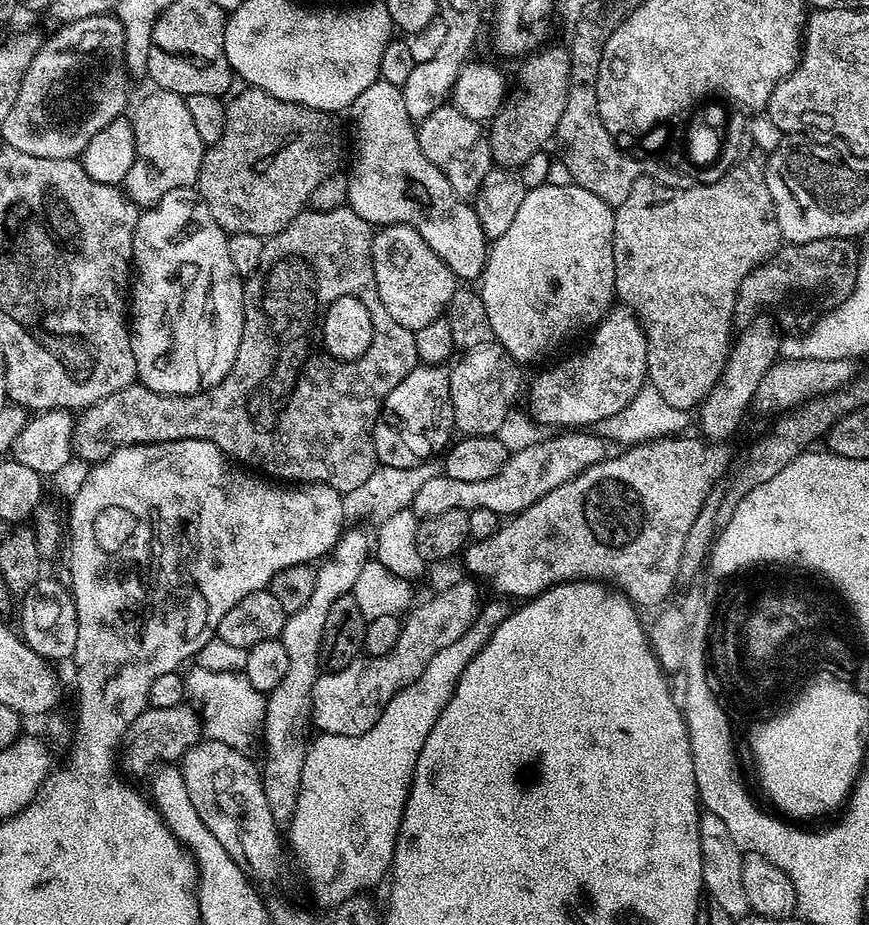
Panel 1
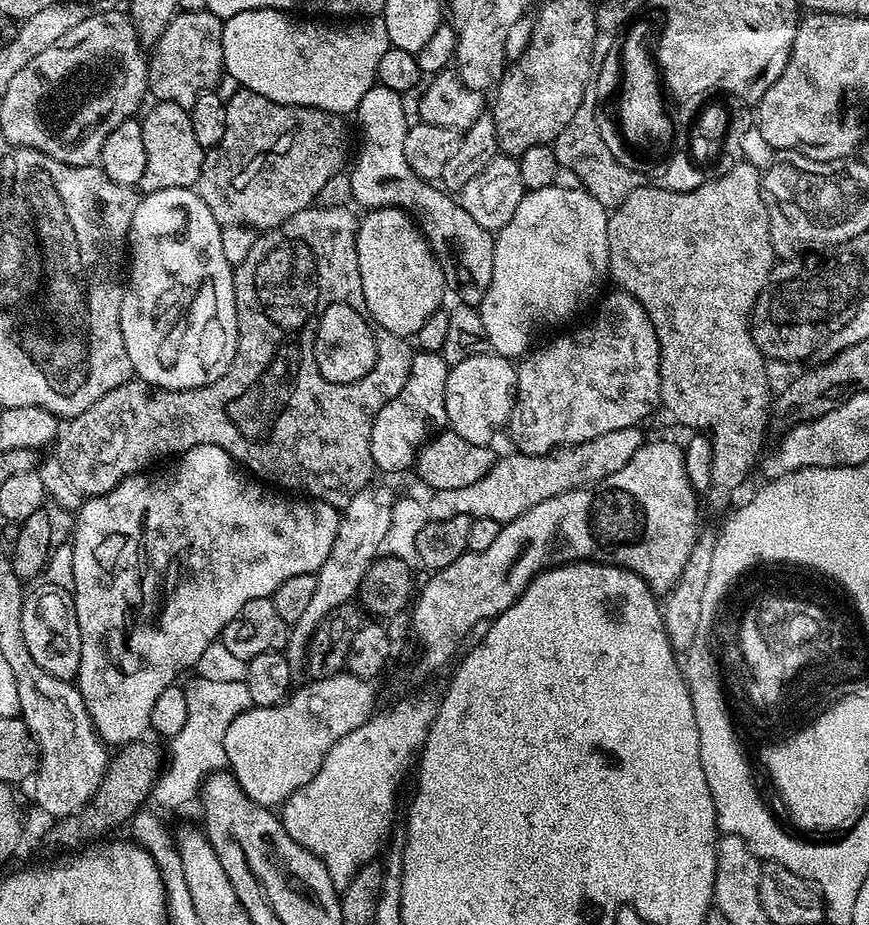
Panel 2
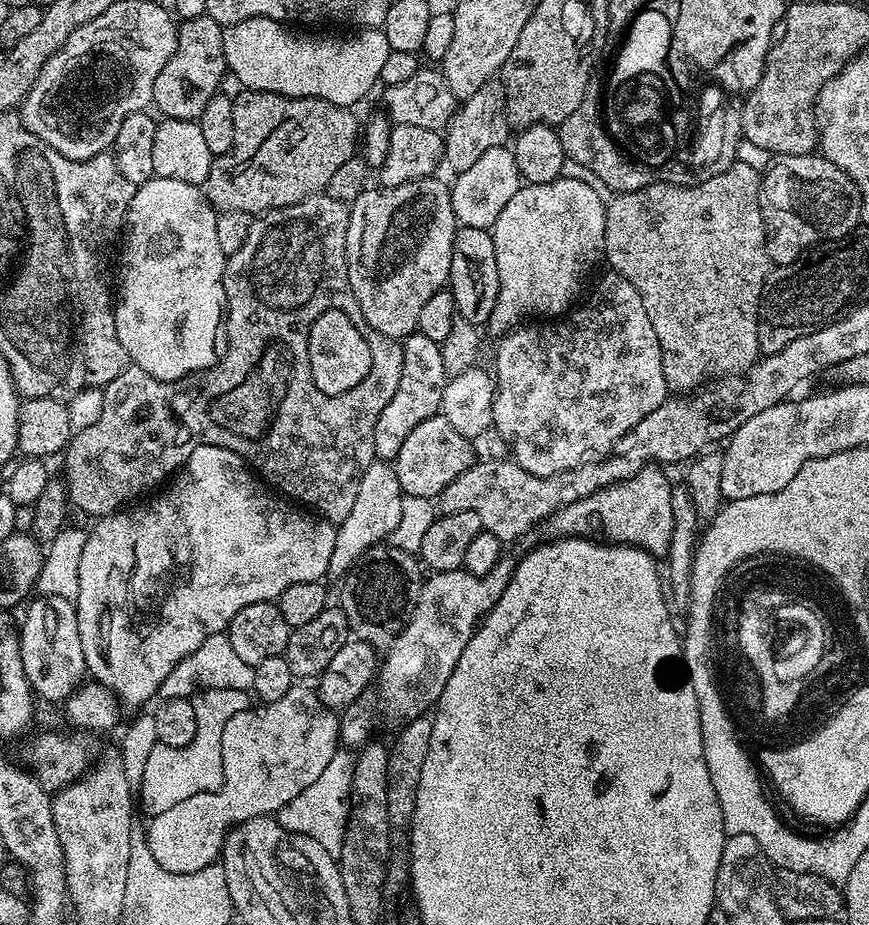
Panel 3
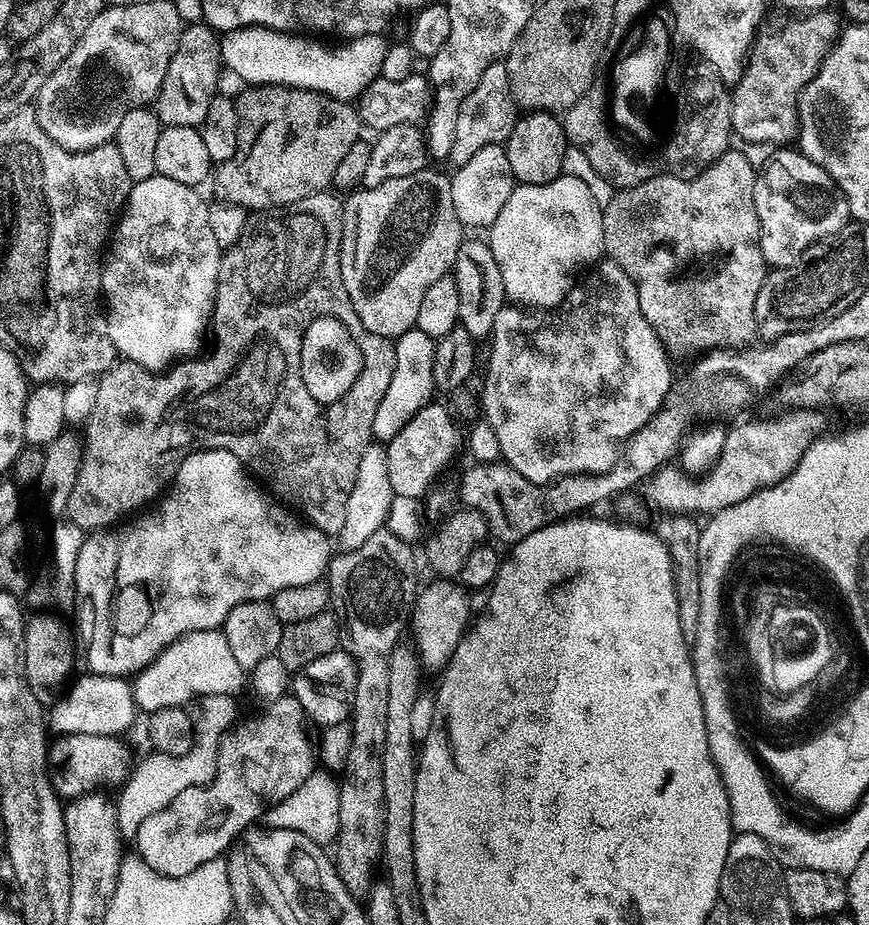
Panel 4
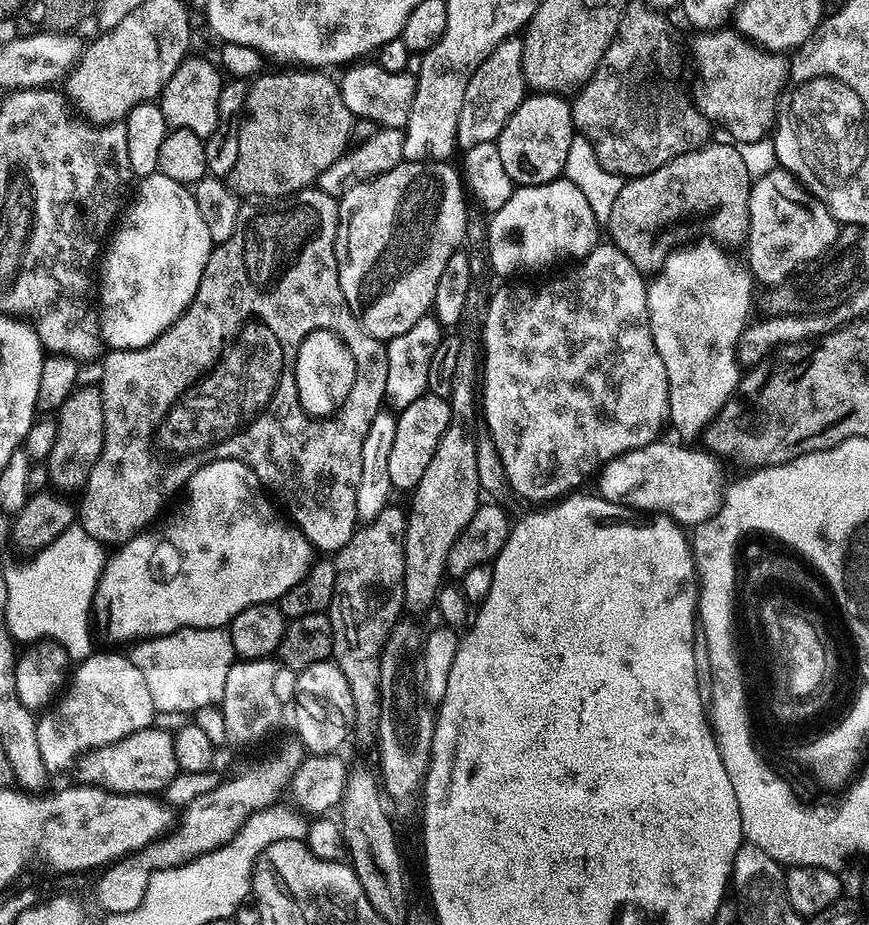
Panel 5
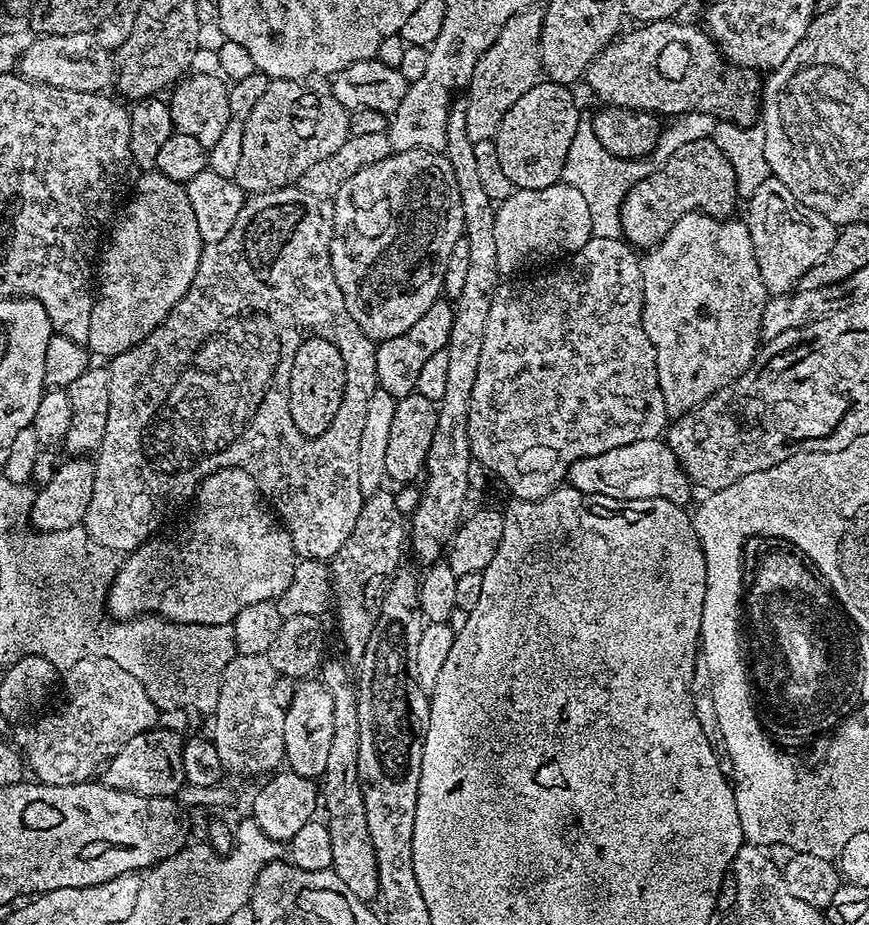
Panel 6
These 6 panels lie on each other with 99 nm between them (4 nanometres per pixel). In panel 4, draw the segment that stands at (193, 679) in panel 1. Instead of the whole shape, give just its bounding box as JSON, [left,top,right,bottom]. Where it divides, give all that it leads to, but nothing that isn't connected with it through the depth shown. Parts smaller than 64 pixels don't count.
[115,694,237,838]

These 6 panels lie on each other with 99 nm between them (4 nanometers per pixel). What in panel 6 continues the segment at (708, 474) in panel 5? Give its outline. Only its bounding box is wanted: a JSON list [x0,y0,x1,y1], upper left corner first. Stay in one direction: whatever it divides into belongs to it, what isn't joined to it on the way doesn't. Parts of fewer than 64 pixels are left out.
[567,438,690,506]

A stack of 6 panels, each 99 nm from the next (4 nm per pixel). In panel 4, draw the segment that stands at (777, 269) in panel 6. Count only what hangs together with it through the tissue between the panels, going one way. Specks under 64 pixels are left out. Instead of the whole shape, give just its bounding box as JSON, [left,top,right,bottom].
[754,146,850,269]

